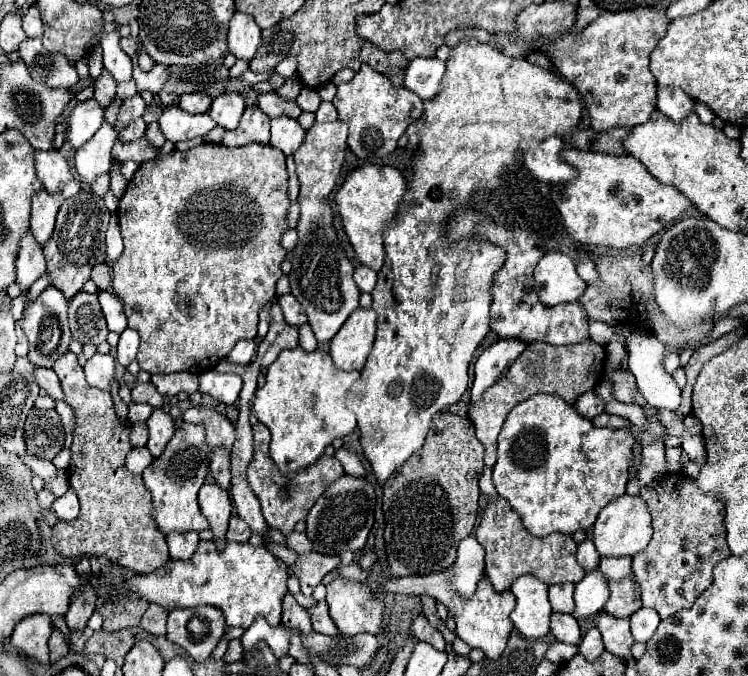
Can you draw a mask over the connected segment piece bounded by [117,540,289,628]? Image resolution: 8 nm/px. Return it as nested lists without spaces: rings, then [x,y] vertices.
[[[201,540],[197,552],[189,560],[167,560],[159,570],[133,574],[117,590],[155,602],[165,610],[211,604],[223,612],[227,626],[249,628],[257,616],[263,616],[271,626],[281,622],[281,602],[287,592],[287,578],[287,564],[275,558],[265,546],[227,542],[225,550],[217,552],[211,540]]]

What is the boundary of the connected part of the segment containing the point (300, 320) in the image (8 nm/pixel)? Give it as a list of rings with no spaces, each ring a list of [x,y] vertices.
[[[283,294],[279,296],[279,306],[283,310],[283,316],[287,320],[287,324],[291,326],[301,326],[307,322],[307,316],[305,316],[305,310],[301,308],[301,304],[297,302],[297,298],[293,294]]]

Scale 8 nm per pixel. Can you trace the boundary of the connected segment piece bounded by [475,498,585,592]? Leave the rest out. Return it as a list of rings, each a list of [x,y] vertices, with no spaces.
[[[497,498],[495,502],[485,506],[475,536],[485,548],[485,572],[497,592],[509,590],[513,580],[521,574],[533,574],[545,584],[579,582],[585,576],[583,568],[575,558],[577,544],[571,536],[565,536],[561,532],[555,532],[547,538],[529,536],[517,512],[513,512],[513,508],[509,508],[509,502],[505,502],[503,498]]]

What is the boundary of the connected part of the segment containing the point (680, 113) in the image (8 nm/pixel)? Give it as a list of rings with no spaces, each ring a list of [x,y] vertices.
[[[659,88],[657,90],[657,108],[673,122],[685,120],[685,116],[693,112],[693,104],[695,104],[693,98],[689,98],[679,88]]]

